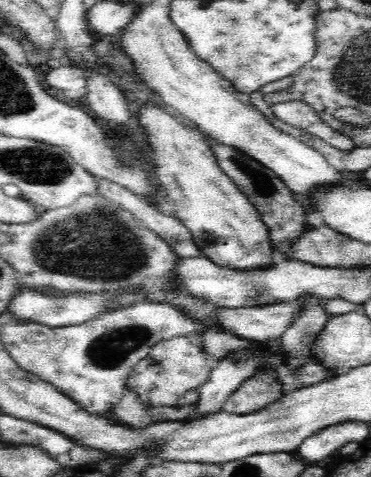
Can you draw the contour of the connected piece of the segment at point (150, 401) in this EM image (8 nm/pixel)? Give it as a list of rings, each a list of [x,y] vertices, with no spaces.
[[[177,336],[156,343],[150,349],[149,355],[134,365],[126,387],[146,405],[177,406],[185,394],[201,388],[210,379],[211,371],[200,343],[191,337]]]

